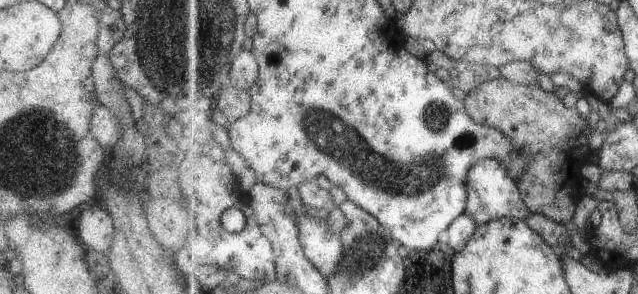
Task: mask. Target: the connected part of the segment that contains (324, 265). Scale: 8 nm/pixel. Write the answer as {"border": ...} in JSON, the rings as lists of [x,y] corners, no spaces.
{"border":[[[297,212],[297,222],[302,227],[302,245],[311,264],[325,277],[336,274],[344,255],[339,234],[331,233],[326,221],[305,217]]]}

